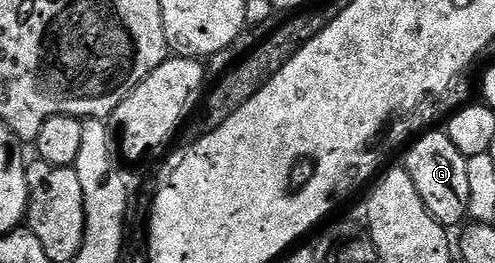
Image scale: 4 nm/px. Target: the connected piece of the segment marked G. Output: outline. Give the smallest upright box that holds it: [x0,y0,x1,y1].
[401,131,469,230]

